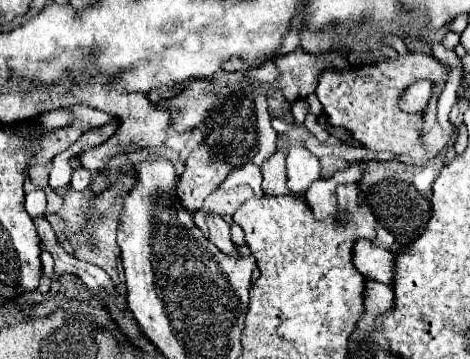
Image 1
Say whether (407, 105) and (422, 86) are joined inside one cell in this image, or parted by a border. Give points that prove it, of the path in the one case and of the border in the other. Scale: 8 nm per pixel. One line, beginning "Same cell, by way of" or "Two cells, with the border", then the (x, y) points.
Same cell, by way of (415, 96)

